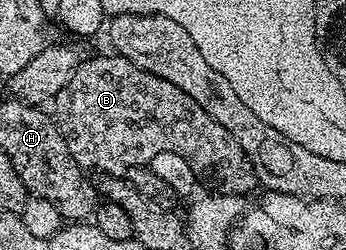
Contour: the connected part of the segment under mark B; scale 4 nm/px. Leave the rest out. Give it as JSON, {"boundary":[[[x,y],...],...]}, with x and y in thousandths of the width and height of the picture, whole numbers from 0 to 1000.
{"boundary":[[[315,212],[283,220],[275,236],[240,232],[208,292],[197,340],[173,356],[168,392],[153,416],[150,472],[168,496],[168,528],[185,548],[208,628],[243,676],[275,668],[275,688],[301,700],[361,704],[379,668],[416,668],[434,656],[451,612],[520,612],[543,660],[555,660],[555,692],[569,700],[587,736],[610,732],[621,768],[645,780],[720,784],[731,748],[749,744],[728,644],[682,580],[682,548],[636,500],[532,356],[509,356],[497,324],[474,324],[474,308],[451,308],[370,244],[355,220]]]}

